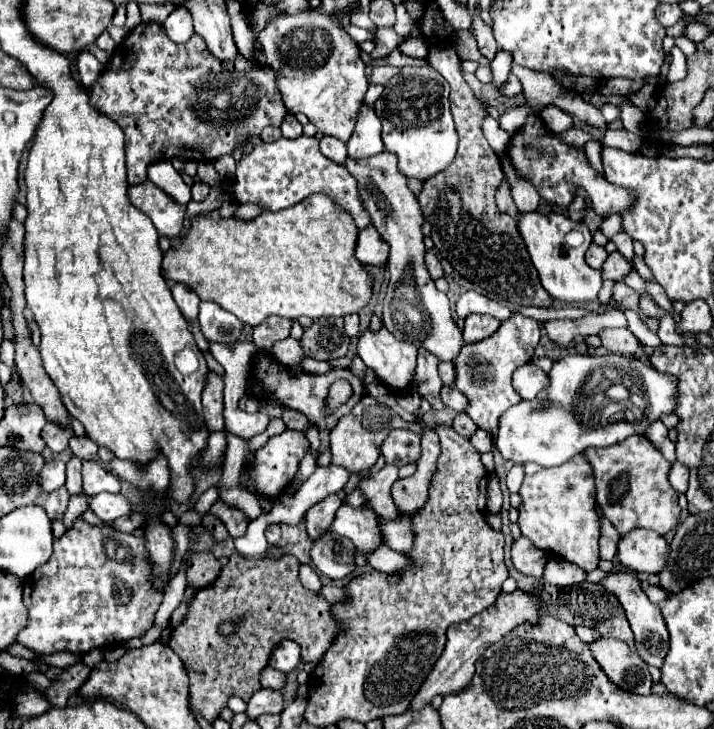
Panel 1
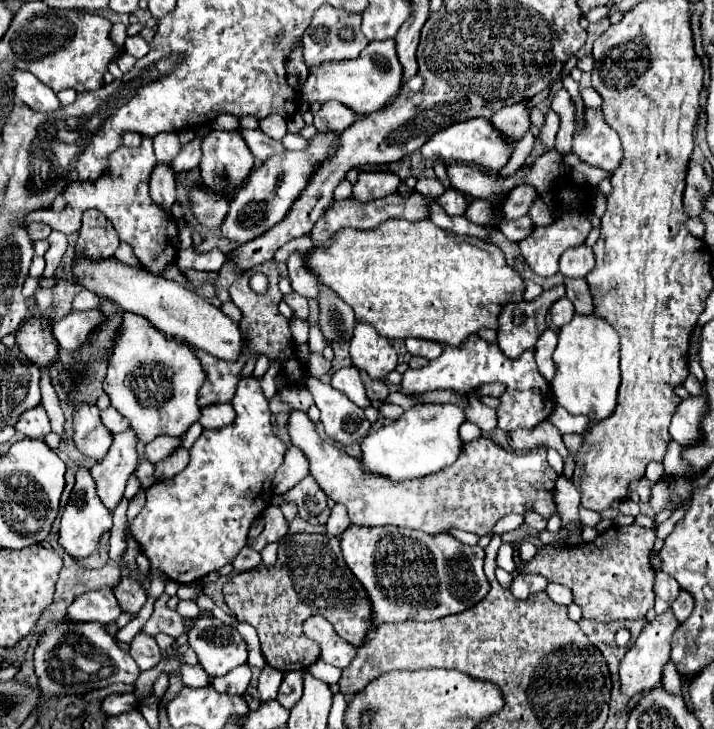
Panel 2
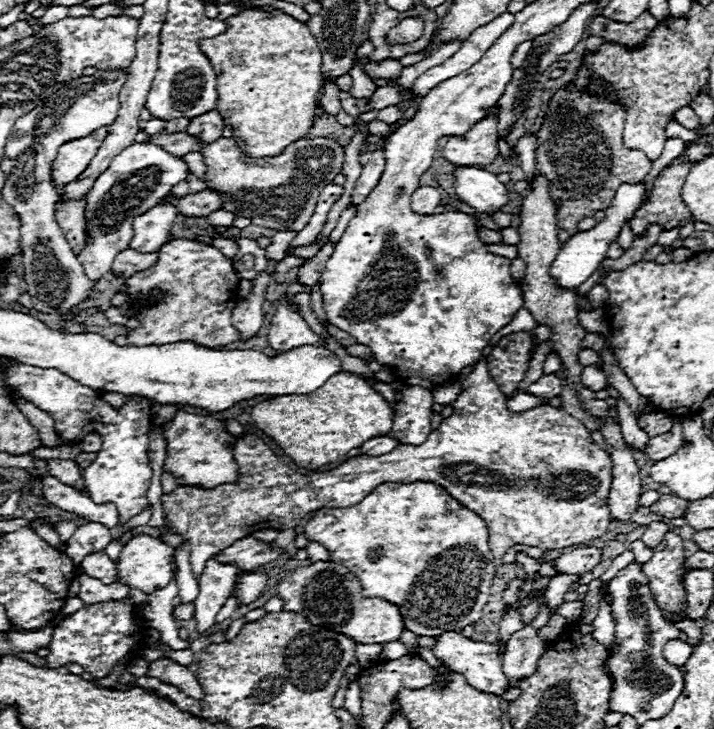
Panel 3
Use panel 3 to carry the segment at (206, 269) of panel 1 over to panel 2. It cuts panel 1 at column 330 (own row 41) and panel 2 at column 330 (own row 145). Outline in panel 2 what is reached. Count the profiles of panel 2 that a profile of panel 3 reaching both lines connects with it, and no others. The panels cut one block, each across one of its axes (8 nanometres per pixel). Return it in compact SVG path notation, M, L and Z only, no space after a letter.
M388 220L372 230L338 230L334 240L312 248L306 256L306 262L308 268L318 276L318 282L334 290L344 302L352 306L358 322L374 326L374 330L384 338L414 336L440 344L460 346L480 328L496 328L502 306L522 300L524 292L522 278L512 266L506 264L498 246L480 238L442 230L430 220Z

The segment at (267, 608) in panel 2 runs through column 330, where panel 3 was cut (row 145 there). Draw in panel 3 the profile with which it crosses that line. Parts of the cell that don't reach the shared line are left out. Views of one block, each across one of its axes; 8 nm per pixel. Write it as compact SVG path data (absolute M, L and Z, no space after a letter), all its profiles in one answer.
M562 88L550 100L548 112L536 134L538 136L536 138L536 144L538 144L536 146L536 170L546 174L546 178L550 180L550 196L556 202L558 228L570 234L576 234L578 222L582 218L594 216L598 210L610 208L620 184L638 184L650 172L652 160L644 152L628 150L624 146L624 138L622 138L624 120L626 120L626 110L620 108L618 104L612 104L608 100L596 100L578 90Z

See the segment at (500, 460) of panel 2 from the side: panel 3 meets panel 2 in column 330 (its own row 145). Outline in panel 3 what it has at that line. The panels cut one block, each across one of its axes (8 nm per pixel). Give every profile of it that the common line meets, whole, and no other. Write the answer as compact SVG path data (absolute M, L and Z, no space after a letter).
M488 114L484 120L474 124L466 134L452 136L444 148L442 156L454 166L486 166L500 158L498 146L498 116Z

